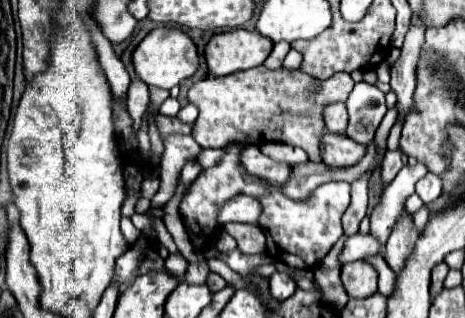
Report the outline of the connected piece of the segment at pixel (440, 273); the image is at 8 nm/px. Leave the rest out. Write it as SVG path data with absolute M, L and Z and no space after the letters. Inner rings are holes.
M439 263L439 265L433 269L433 273L431 273L431 297L437 297L437 295L441 293L443 281L445 281L447 273L449 273L449 267L447 267L445 263Z

